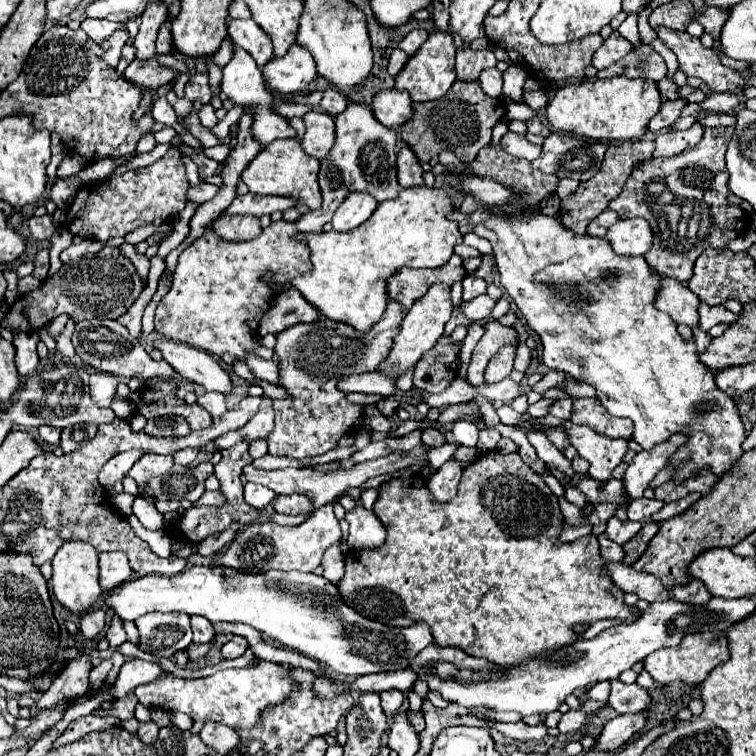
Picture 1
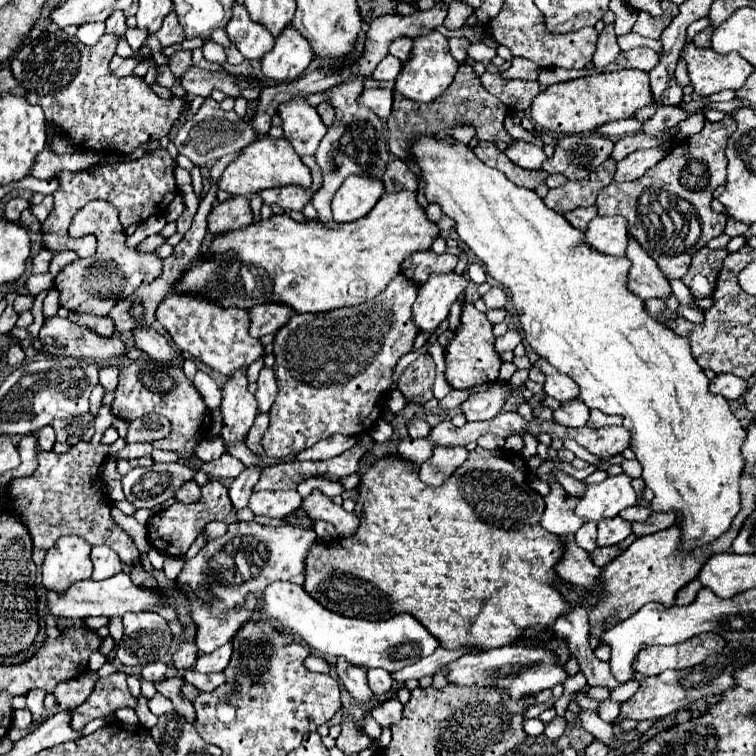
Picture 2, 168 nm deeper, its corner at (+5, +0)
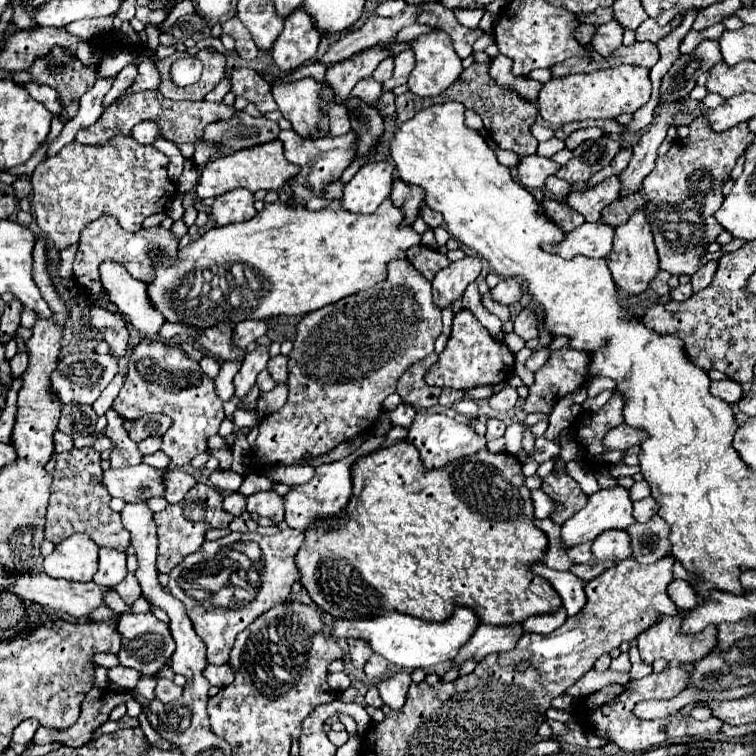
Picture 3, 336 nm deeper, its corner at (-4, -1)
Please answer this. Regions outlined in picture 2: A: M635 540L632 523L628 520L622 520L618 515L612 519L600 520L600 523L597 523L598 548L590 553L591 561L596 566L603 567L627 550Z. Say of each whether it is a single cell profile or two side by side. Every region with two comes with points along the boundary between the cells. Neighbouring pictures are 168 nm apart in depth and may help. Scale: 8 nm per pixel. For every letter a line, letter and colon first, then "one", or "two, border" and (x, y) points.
A: two, border (631, 533), (613, 545), (598, 547)

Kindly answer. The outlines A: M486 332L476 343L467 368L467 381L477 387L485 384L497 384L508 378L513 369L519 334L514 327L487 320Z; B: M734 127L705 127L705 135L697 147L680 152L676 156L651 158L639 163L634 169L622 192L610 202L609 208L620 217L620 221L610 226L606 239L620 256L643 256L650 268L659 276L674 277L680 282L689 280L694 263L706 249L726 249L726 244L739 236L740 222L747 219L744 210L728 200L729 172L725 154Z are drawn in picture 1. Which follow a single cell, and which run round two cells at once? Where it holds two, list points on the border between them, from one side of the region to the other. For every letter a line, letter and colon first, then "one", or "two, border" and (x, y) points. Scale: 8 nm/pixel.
A: two, border (515, 347), (513, 345), (505, 345), (487, 362), (482, 376), (484, 382)
B: two, border (620, 219), (638, 216), (643, 217), (647, 221), (651, 228), (653, 245), (645, 255)

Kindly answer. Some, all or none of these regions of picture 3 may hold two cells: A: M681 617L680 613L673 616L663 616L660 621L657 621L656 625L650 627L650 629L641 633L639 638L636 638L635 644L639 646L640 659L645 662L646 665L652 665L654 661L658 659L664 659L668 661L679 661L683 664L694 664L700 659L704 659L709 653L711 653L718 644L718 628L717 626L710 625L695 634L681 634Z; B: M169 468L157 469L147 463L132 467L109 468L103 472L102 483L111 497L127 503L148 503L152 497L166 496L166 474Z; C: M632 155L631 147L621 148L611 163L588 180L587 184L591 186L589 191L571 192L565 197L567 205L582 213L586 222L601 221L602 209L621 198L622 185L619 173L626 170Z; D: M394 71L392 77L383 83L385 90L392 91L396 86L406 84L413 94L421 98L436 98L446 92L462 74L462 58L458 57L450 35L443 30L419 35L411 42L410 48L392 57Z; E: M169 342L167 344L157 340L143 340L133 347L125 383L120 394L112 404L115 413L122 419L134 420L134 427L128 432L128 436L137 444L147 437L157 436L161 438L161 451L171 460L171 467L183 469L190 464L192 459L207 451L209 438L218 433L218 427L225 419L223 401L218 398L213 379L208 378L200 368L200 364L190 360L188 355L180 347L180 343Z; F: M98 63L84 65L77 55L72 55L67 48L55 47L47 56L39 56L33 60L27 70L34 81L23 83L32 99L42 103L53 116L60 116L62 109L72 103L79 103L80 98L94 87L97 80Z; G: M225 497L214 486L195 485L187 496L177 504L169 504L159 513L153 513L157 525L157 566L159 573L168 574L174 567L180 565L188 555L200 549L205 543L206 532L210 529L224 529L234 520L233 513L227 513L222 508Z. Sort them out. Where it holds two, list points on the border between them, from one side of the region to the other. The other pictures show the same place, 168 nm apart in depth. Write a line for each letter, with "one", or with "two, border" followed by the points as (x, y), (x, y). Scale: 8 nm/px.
A: one
B: one
C: two, border (618, 174), (607, 176), (591, 187)
D: two, border (408, 48), (413, 53), (414, 63), (407, 77), (407, 82)
E: two, border (134, 420), (145, 414), (165, 414), (170, 418), (171, 425), (160, 437)
F: two, border (33, 81), (51, 86), (57, 94), (57, 101), (63, 108)
G: one

